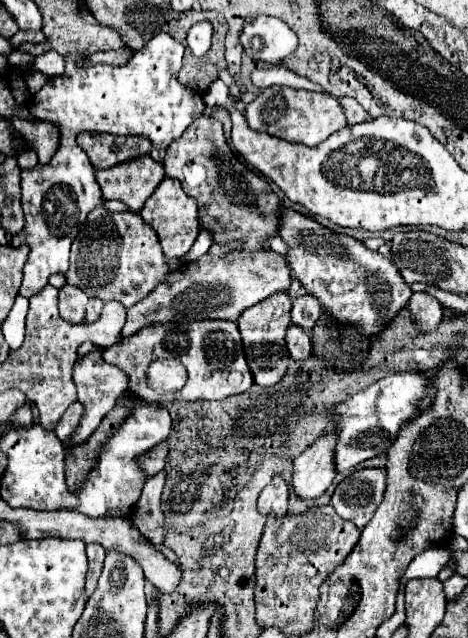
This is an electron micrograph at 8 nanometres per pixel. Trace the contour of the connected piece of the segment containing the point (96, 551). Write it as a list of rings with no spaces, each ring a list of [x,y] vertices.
[[[98,543],[86,545],[86,555],[88,555],[88,575],[86,575],[86,595],[90,597],[92,591],[96,589],[102,565],[104,565],[104,547]]]

